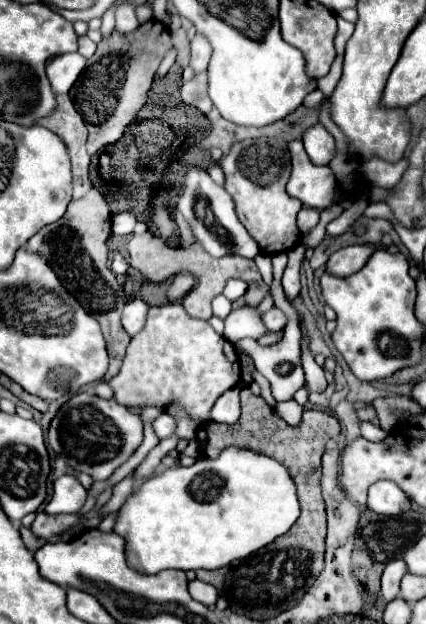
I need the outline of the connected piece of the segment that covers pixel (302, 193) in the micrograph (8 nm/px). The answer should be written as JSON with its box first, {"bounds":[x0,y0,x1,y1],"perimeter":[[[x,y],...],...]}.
{"bounds":[287,138,335,208],"perimeter":[[[301,138],[289,142],[291,178],[287,194],[301,200],[309,208],[325,208],[335,202],[335,174],[329,166],[311,164]]]}

